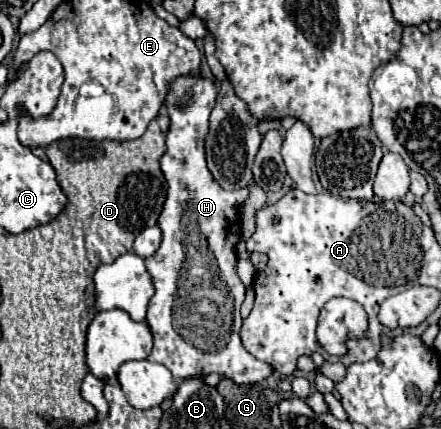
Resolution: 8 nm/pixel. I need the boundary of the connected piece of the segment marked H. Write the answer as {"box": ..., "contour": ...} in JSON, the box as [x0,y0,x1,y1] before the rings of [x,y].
{"box":[146,77,272,385],"contour":[[[176,77],[170,85],[170,93],[166,97],[166,109],[170,117],[170,129],[166,135],[166,153],[160,159],[162,173],[168,183],[168,197],[164,209],[160,213],[158,225],[162,229],[162,245],[160,249],[146,259],[148,273],[156,285],[156,293],[150,299],[146,323],[154,329],[154,349],[148,355],[148,361],[156,361],[166,365],[174,379],[182,381],[188,377],[204,377],[210,373],[220,373],[226,379],[232,379],[238,385],[260,383],[272,375],[272,367],[268,363],[252,357],[240,343],[240,305],[244,301],[246,287],[236,275],[236,243],[240,241],[238,227],[238,207],[248,197],[248,189],[224,191],[212,179],[206,159],[204,159],[204,139],[208,133],[208,117],[214,109],[216,101],[216,85],[212,79],[204,77]]]}

